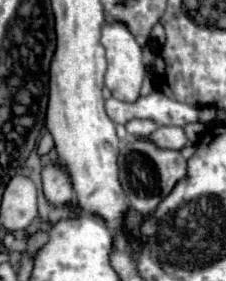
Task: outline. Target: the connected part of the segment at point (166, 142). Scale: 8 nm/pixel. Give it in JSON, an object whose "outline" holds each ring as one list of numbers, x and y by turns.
{"outline":[[159,126,151,136,147,138,139,138,139,140,153,140,153,144,157,144,159,148,169,148,169,150,181,150,187,142,187,136,183,132,183,128,175,128,175,126]]}

